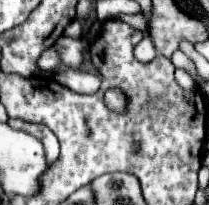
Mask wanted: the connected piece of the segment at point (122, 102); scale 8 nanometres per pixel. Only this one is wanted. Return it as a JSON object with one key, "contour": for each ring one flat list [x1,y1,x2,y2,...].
{"contour":[[112,88,104,94,104,104,116,114,124,114,128,110,128,96,120,88]]}

